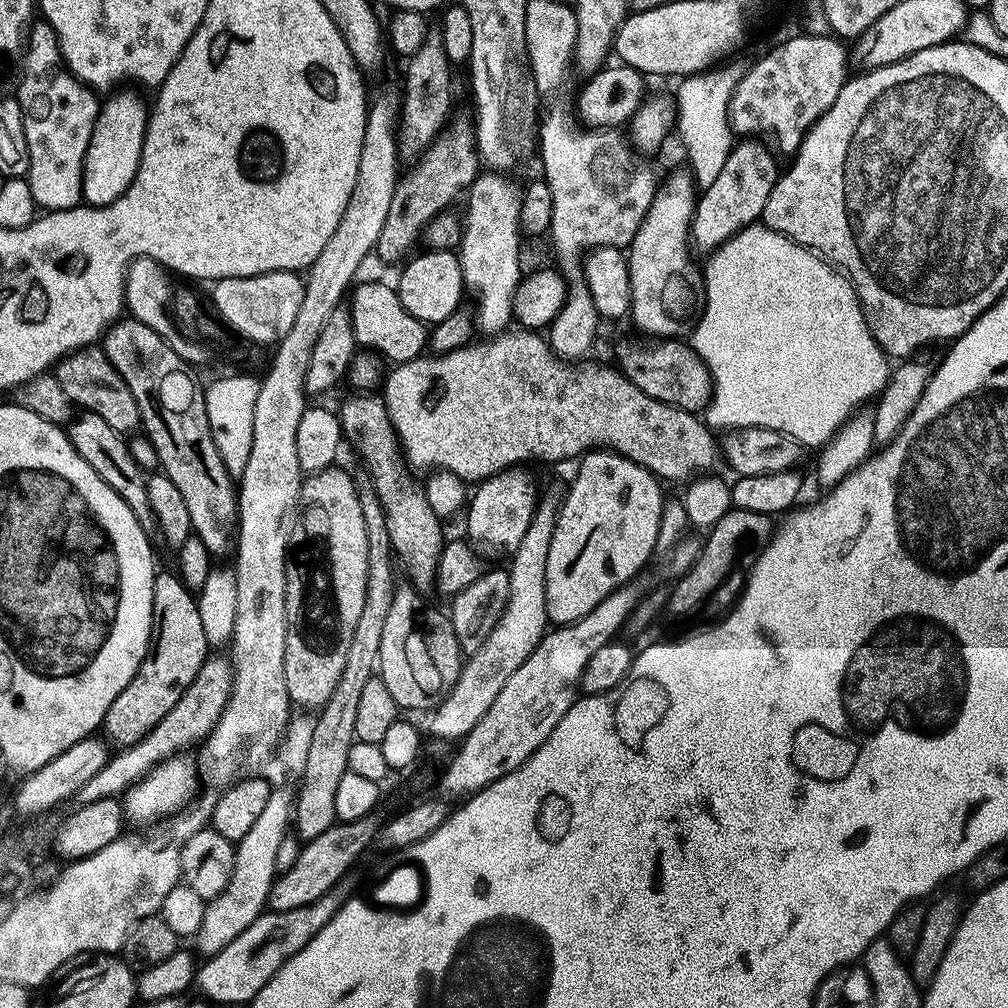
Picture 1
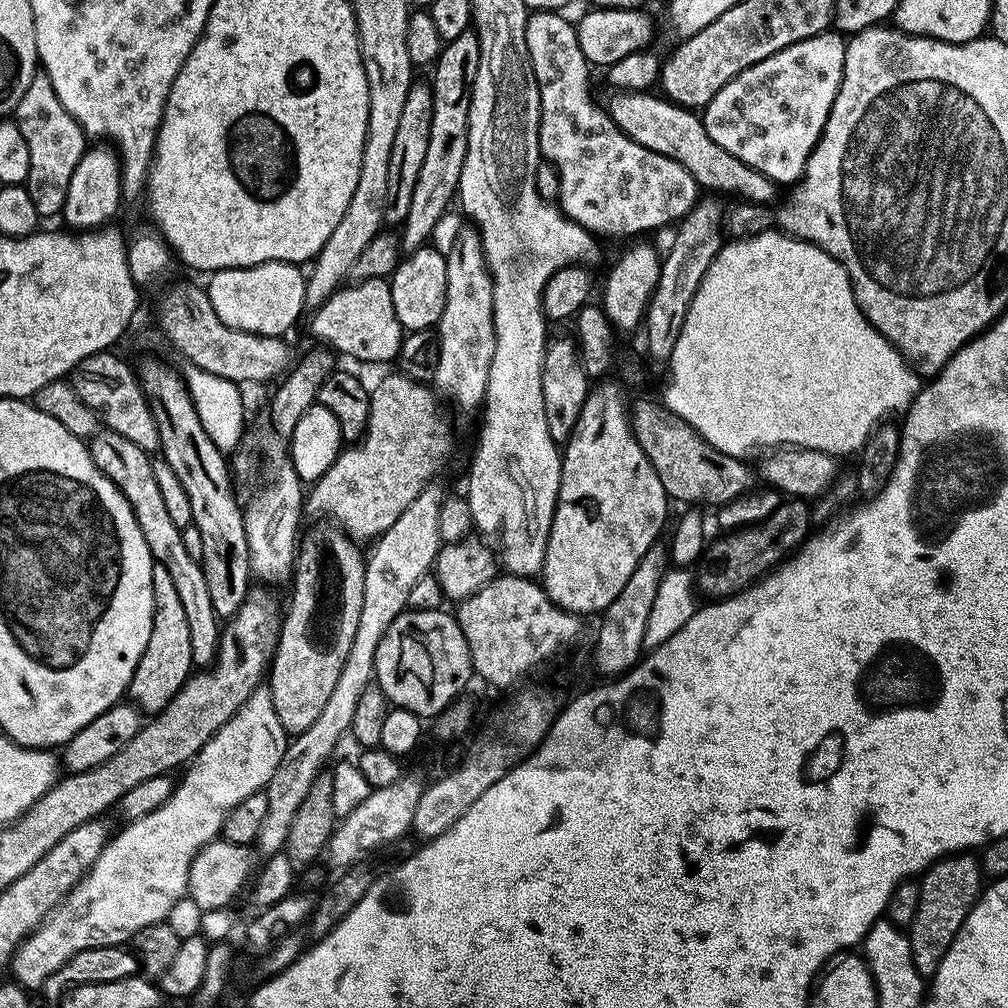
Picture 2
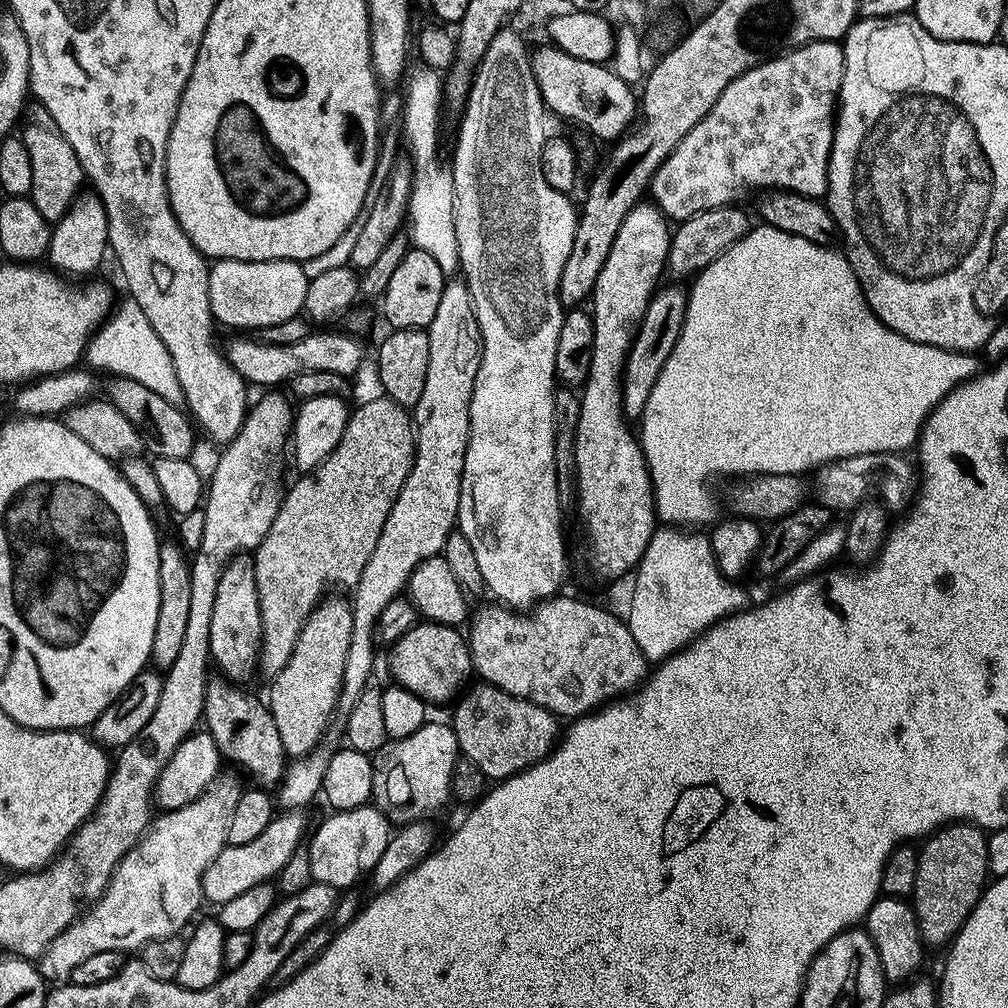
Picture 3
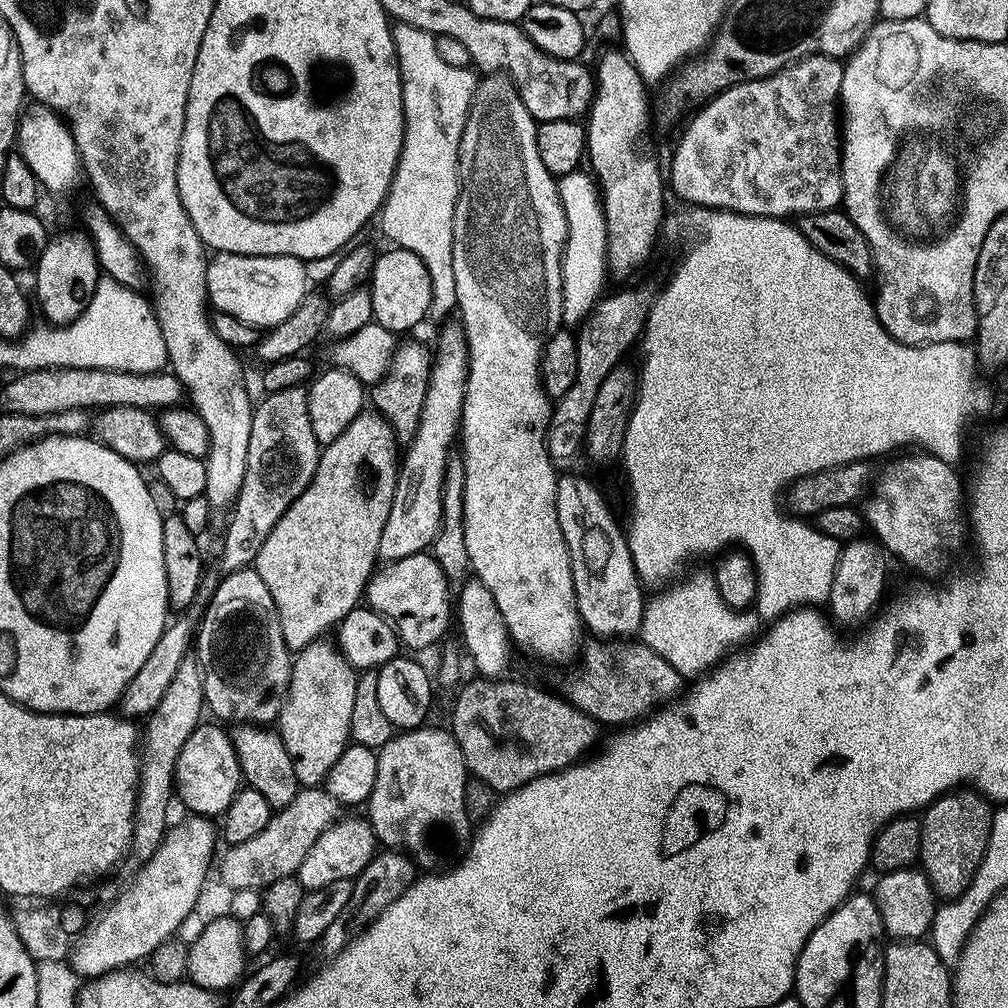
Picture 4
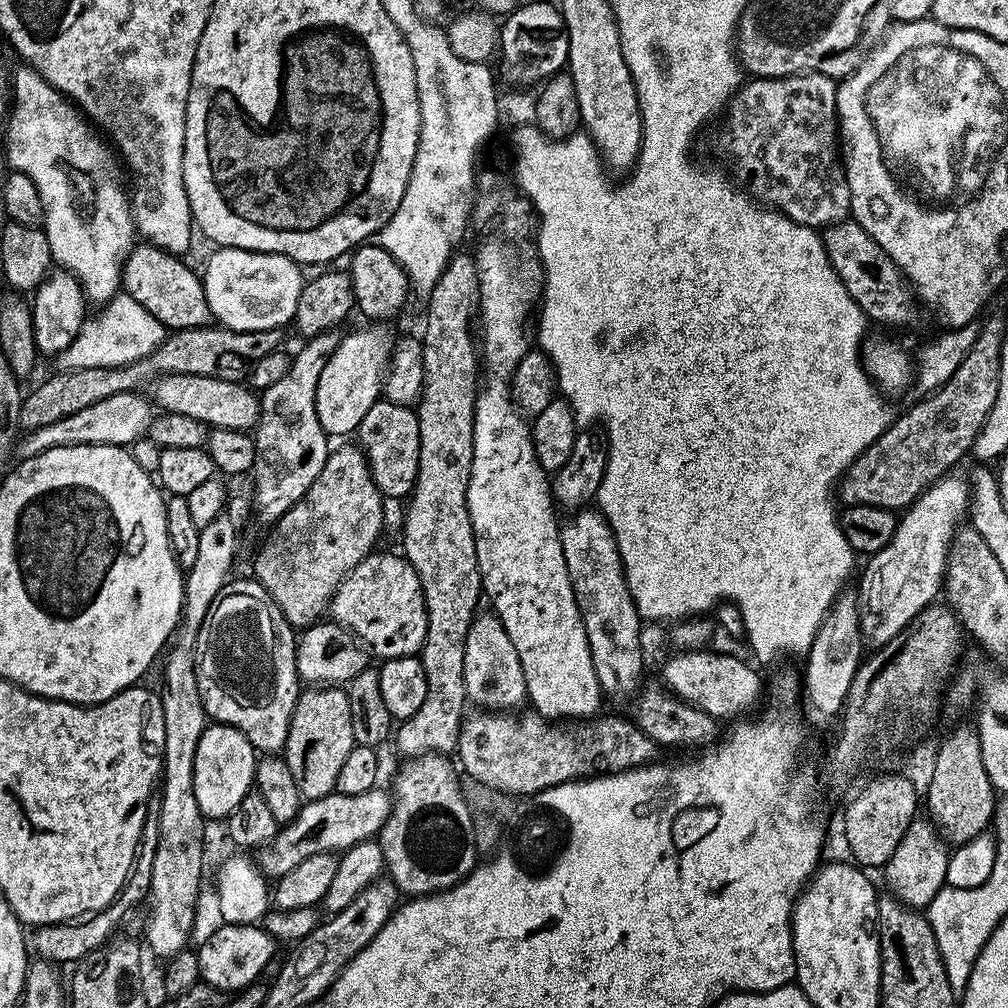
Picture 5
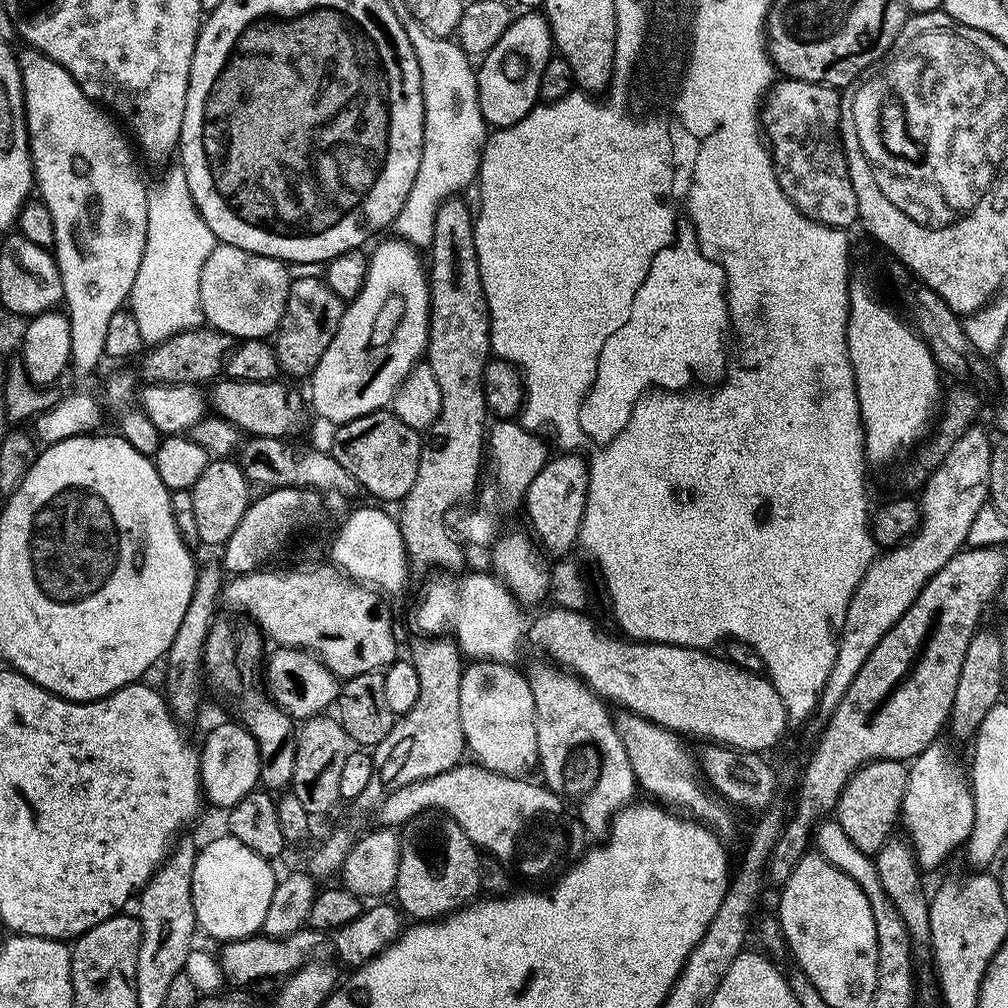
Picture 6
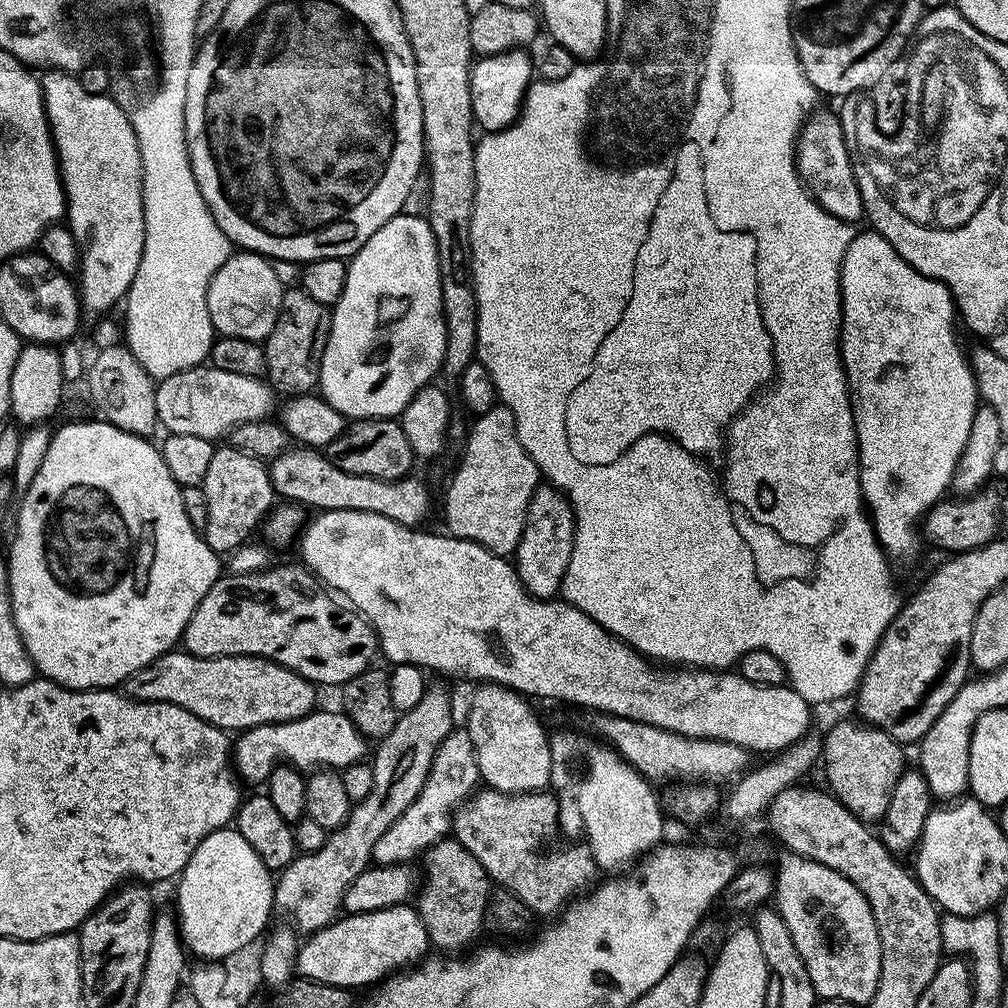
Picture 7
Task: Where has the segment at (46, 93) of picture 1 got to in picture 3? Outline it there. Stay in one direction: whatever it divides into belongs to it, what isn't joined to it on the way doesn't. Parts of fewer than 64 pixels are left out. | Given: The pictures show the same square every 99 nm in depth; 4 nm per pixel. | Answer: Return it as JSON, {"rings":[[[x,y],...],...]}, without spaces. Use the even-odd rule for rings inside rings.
{"rings":[[[32,102],[27,105],[26,120],[27,116],[28,125],[25,126],[24,132],[22,131],[22,139],[30,154],[30,167],[34,170],[30,199],[34,202],[34,206],[38,206],[38,214],[42,214],[42,218],[52,222],[57,219],[58,214],[67,212],[68,205],[83,189],[80,187],[85,187],[86,177],[74,154],[74,146],[66,142],[54,118],[50,118],[50,110],[46,110],[38,102]]]}

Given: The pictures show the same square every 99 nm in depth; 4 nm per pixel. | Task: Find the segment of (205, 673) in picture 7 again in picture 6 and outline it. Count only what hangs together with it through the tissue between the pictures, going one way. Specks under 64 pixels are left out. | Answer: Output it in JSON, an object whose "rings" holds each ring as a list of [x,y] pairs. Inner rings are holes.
{"rings":[[[280,646],[275,651],[266,660],[266,688],[279,708],[293,721],[307,722],[312,716],[327,713],[328,707],[339,701],[341,677],[331,672],[319,656],[307,648]]]}

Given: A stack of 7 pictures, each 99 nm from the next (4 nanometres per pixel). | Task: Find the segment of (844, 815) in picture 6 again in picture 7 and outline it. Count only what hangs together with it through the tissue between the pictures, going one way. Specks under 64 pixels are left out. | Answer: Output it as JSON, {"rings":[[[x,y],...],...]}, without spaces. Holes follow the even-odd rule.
{"rings":[[[859,719],[840,720],[823,733],[822,765],[827,787],[850,814],[863,822],[883,821],[894,782],[906,771],[905,749],[880,728],[873,728]]]}

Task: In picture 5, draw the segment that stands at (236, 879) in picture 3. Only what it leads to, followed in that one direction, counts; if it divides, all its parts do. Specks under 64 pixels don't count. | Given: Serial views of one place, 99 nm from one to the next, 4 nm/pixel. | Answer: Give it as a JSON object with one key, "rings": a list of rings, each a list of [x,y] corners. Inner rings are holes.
{"rings":[[[383,787],[366,790],[366,794],[342,794],[334,791],[329,796],[301,803],[294,822],[283,825],[270,843],[259,849],[258,867],[265,877],[279,878],[306,859],[324,853],[339,853],[363,840],[379,837],[382,826],[392,809],[392,798]]]}

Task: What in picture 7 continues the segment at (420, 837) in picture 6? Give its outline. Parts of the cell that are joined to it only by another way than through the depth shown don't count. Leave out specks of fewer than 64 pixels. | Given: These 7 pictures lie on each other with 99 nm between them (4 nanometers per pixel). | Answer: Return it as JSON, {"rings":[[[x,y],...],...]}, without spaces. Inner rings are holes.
{"rings":[[[445,838],[430,845],[423,853],[423,860],[424,876],[422,872],[414,907],[422,918],[422,926],[426,926],[431,947],[441,948],[444,954],[459,953],[456,952],[459,948],[471,949],[477,943],[480,927],[484,928],[486,924],[487,902],[494,889],[493,881],[488,879],[482,862],[478,862],[478,858],[474,858],[474,854],[470,854],[470,850],[455,838]]]}

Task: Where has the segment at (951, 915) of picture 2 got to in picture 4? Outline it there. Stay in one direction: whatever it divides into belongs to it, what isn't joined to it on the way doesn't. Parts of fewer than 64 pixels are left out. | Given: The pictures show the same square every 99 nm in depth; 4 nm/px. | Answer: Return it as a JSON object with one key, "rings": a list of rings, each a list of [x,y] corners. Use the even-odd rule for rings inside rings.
{"rings":[[[953,790],[923,809],[919,867],[941,901],[955,900],[970,886],[990,840],[993,805],[975,790]]]}

